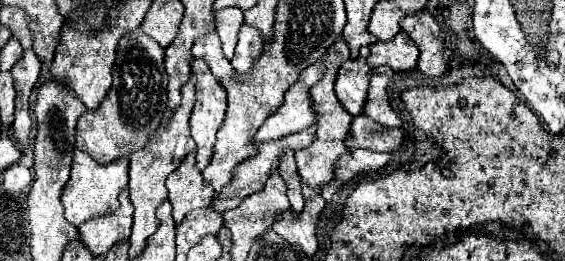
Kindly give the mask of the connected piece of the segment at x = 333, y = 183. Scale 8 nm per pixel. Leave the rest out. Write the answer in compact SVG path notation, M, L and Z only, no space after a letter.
M352 148L348 154L340 156L336 164L334 178L322 188L322 196L328 200L332 198L334 192L338 192L338 184L344 184L344 180L352 180L358 172L370 172L370 170L380 170L388 162L388 154L372 152L372 150L362 150L362 148Z

